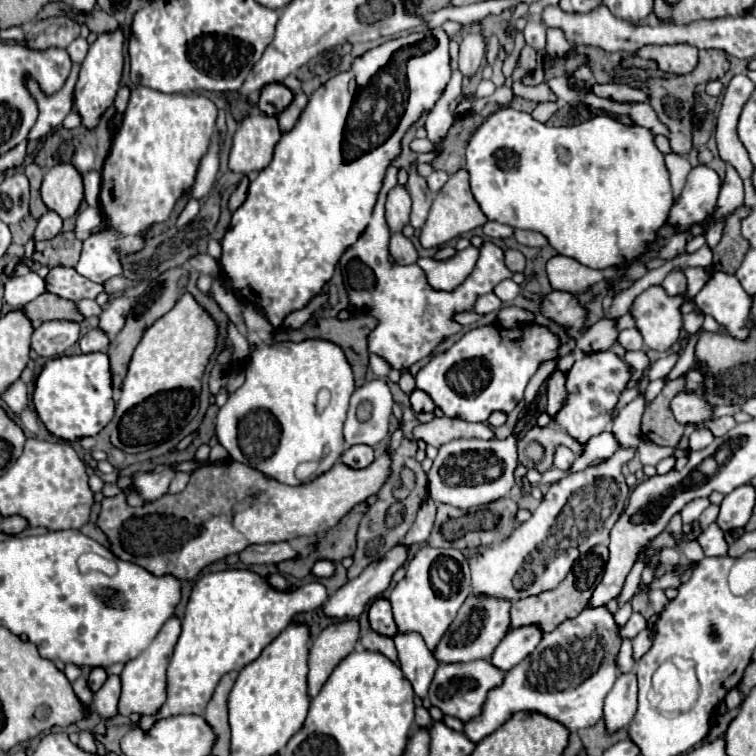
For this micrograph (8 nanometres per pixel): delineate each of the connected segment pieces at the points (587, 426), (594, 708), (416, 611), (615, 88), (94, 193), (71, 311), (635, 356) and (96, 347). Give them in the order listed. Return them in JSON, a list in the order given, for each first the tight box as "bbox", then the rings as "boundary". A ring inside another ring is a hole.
[{"bbox":[557,352,629,442],"boundary":[[[597,352],[591,356],[581,356],[575,360],[573,368],[567,374],[567,392],[569,400],[563,410],[557,414],[557,422],[579,442],[587,442],[591,436],[607,430],[611,422],[611,410],[617,404],[619,394],[625,390],[629,380],[629,370],[623,360],[615,356],[615,352]]]},{"bbox":[463,606,621,744],"boundary":[[[605,606],[585,608],[577,618],[565,620],[553,632],[543,634],[537,648],[505,672],[501,686],[487,692],[481,714],[463,722],[463,734],[477,744],[515,712],[539,712],[561,722],[571,732],[597,724],[603,720],[603,702],[617,678],[615,658],[619,646],[621,636],[613,614],[609,614]]]},{"bbox":[391,546,471,650],"boundary":[[[423,546],[407,562],[407,574],[391,590],[391,606],[399,632],[419,632],[429,650],[435,650],[441,636],[457,616],[457,610],[471,592],[467,558],[457,548]]]},{"bbox":[591,84,647,102],"boundary":[[[593,84],[591,92],[601,96],[601,98],[611,98],[611,100],[619,100],[619,102],[645,102],[647,94],[643,90],[631,88],[627,84]]]},{"bbox":[83,172,101,208],"boundary":[[[87,172],[83,174],[83,186],[85,186],[85,202],[93,208],[99,206],[99,190],[101,190],[101,174],[99,172]]]},{"bbox":[23,292,83,328],"boundary":[[[45,292],[23,306],[25,316],[29,316],[33,328],[39,328],[47,320],[83,320],[83,316],[77,312],[75,302],[63,300],[51,292]]]},{"bbox":[625,350,649,376],"boundary":[[[643,350],[627,352],[627,354],[625,354],[625,358],[627,358],[627,362],[637,370],[637,376],[643,376],[643,372],[645,372],[645,370],[647,370],[647,366],[649,366],[649,360],[647,360],[645,352],[643,352]]]},{"bbox":[79,328,109,352],"boundary":[[[101,328],[89,330],[81,340],[79,340],[81,350],[87,352],[105,352],[109,346],[109,338],[105,336],[105,332],[101,332]]]}]

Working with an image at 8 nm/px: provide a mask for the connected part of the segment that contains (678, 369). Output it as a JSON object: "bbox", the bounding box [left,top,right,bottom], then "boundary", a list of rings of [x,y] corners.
{"bbox":[667,334,699,380],"boundary":[[[695,334],[695,336],[691,336],[691,340],[689,340],[689,344],[687,344],[687,348],[685,348],[685,352],[681,354],[681,358],[677,360],[677,364],[675,364],[675,368],[667,374],[667,380],[673,380],[673,378],[677,378],[677,376],[683,376],[691,366],[693,366],[693,346],[695,346],[695,342],[697,342],[697,338],[699,338],[699,334]]]}

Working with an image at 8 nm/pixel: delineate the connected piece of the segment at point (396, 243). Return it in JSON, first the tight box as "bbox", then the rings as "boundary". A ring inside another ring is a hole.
{"bbox":[389,232,417,264],"boundary":[[[393,232],[391,234],[391,242],[389,242],[389,254],[397,264],[415,264],[417,262],[417,252],[413,248],[413,244],[409,242],[409,238],[405,238],[401,232]]]}

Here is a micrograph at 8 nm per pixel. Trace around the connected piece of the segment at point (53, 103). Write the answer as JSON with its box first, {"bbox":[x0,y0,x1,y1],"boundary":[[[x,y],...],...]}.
{"bbox":[25,64,79,140],"boundary":[[[73,64],[65,86],[49,96],[37,88],[37,82],[33,78],[25,77],[25,86],[31,86],[31,94],[39,106],[39,118],[29,132],[29,140],[39,140],[47,136],[51,130],[55,130],[57,126],[61,126],[61,122],[73,108],[73,88],[77,82],[77,74],[79,74],[79,64]]]}

